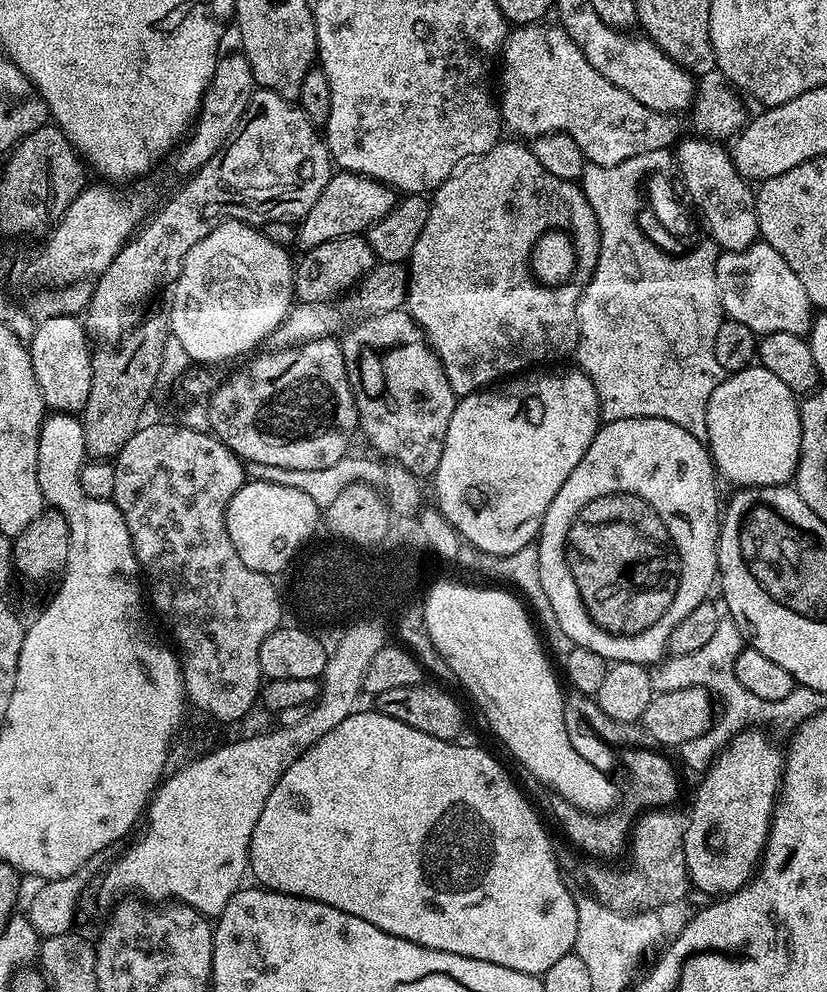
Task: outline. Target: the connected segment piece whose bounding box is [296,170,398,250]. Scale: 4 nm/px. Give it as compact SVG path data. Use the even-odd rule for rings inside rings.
M337 171L326 182L322 194L318 194L318 202L314 202L314 206L310 206L310 210L305 212L299 221L296 230L296 244L299 247L302 246L301 249L307 250L314 246L322 246L322 242L330 242L334 238L367 233L369 226L378 222L378 218L386 215L395 206L397 199L397 193L387 184L380 183L379 180L372 180L368 176L359 176L357 172Z

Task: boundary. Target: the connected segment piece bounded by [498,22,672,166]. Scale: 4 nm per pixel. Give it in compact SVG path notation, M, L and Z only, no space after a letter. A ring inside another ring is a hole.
M537 22L534 24L525 24L516 26L509 31L502 49L502 60L504 56L504 69L500 72L500 88L498 84L498 103L500 105L500 119L503 127L508 128L513 137L516 138L535 138L538 136L551 136L553 134L563 134L569 136L578 142L578 150L582 150L585 161L589 164L597 164L598 166L618 166L618 162L626 162L626 158L638 158L638 154L650 154L651 152L665 151L666 144L663 140L668 140L672 136L672 128L667 124L665 113L655 112L649 108L644 108L642 102L638 102L638 98L634 98L630 94L626 94L626 90L622 90L618 86L614 86L614 82L610 82L606 78L602 78L602 74L598 74L598 70L588 68L585 71L586 64L583 59L575 58L571 60L568 57L568 52L575 53L577 51L576 43L571 40L564 32L564 29L559 26L551 28L548 22ZM580 71L585 71L585 76L580 76Z

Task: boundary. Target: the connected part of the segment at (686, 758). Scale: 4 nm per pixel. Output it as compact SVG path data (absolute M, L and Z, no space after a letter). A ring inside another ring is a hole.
M722 618L718 622L718 630L701 649L694 650L688 655L669 657L650 670L652 689L655 693L669 692L680 688L704 688L711 692L713 697L718 698L719 703L720 700L724 703L724 709L721 712L719 709L718 719L713 723L709 732L680 746L683 762L690 769L696 770L698 774L708 769L710 763L708 748L719 749L739 732L753 726L764 726L772 712L771 704L745 690L742 682L738 682L738 678L734 674L734 662L738 660L738 654L745 646L744 635L738 630L736 623L731 618Z

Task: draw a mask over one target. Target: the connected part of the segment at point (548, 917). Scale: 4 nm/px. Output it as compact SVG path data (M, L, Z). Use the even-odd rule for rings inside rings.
M357 710L353 712L352 715L345 718L337 728L330 730L330 734L323 736L313 748L306 749L306 751L284 771L282 778L274 786L270 798L266 798L266 806L254 826L254 834L248 847L248 863L250 865L251 875L256 875L255 883L273 892L285 892L288 896L302 896L305 900L320 900L322 903L334 906L346 914L354 914L374 926L386 930L392 936L409 940L415 944L421 944L424 948L433 948L439 952L449 952L450 954L462 954L466 958L478 958L482 962L494 962L498 966L506 966L510 970L518 970L531 976L540 976L546 970L550 970L550 966L554 966L554 962L558 962L558 958L569 955L575 946L575 934L578 933L578 910L575 908L573 889L568 889L567 886L564 885L564 880L560 877L560 872L556 869L555 862L552 861L552 844L548 841L548 836L544 833L544 828L540 825L540 820L536 817L535 810L528 805L526 799L516 796L515 782L512 781L506 773L500 772L499 766L492 764L491 758L484 756L482 749L467 748L466 745L460 743L461 742L453 742L451 740L439 740L430 734L422 734L422 730L414 730L414 726L406 726L402 722L398 722L389 716L383 716L382 713L375 710L369 710L369 712Z

